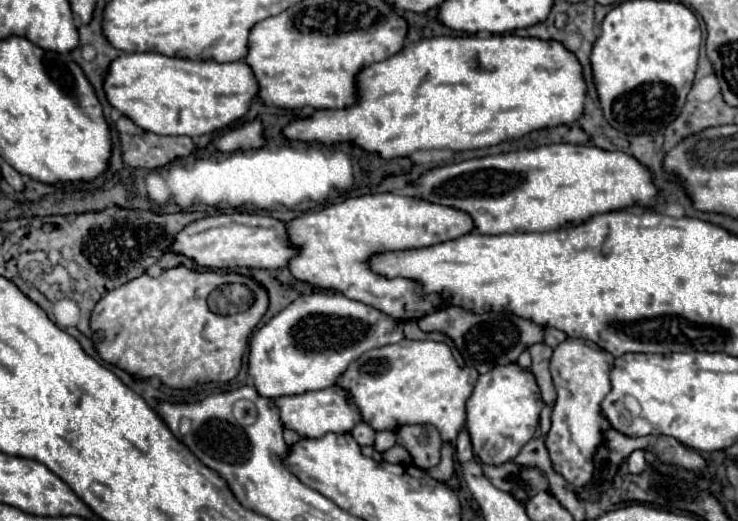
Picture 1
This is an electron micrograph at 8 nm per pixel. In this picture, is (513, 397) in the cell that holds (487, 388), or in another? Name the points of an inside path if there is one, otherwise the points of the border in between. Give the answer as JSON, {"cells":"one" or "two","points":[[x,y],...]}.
{"cells":"one","points":[[500,396]]}

